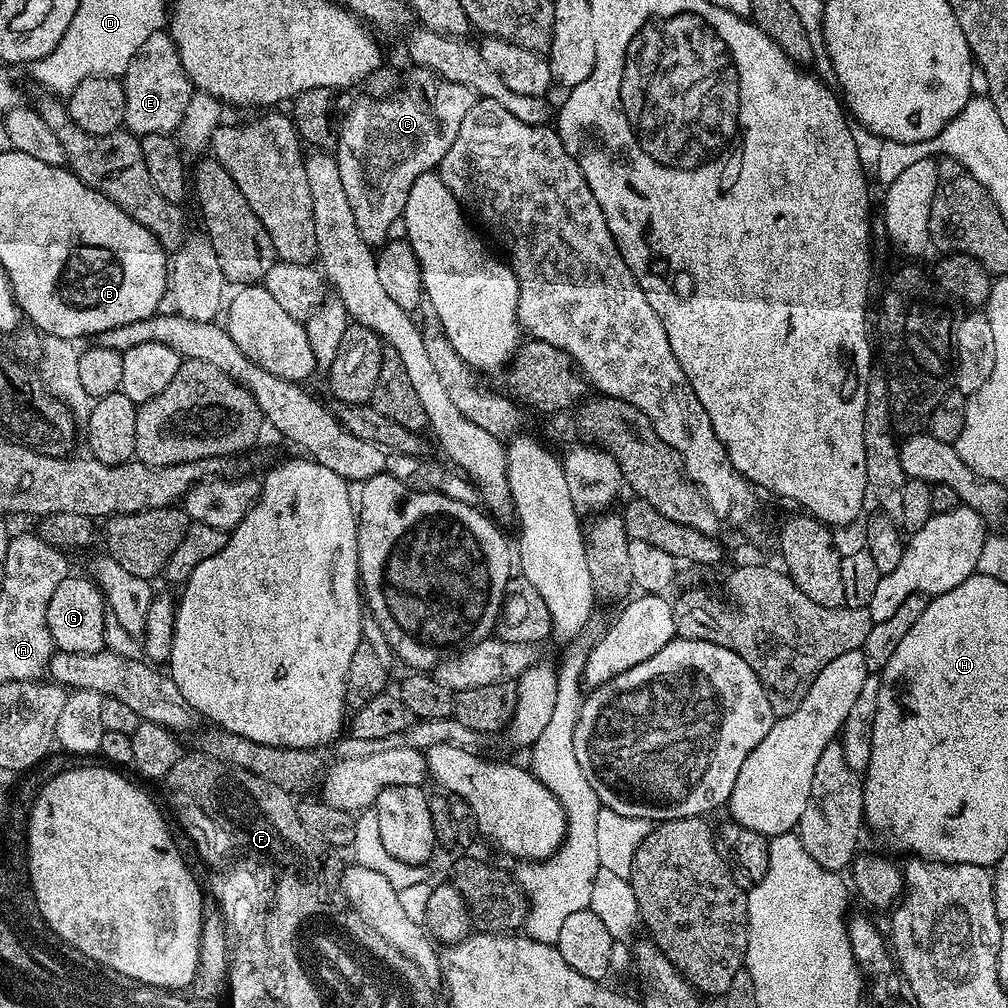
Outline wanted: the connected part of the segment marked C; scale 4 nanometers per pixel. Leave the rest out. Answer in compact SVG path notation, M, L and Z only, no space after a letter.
M417 66L411 70L413 72L409 74L408 85L404 89L401 87L395 94L383 98L367 98L361 104L354 105L348 117L339 121L336 133L334 155L338 162L338 175L342 177L350 210L354 210L358 234L362 234L366 243L373 246L388 243L389 227L395 219L404 215L406 198L410 198L410 186L414 186L422 174L439 169L442 158L446 158L446 150L454 146L454 138L458 138L458 130L462 130L462 118L470 114L470 106L474 106L478 99L465 85L443 80L435 74L429 75Z

